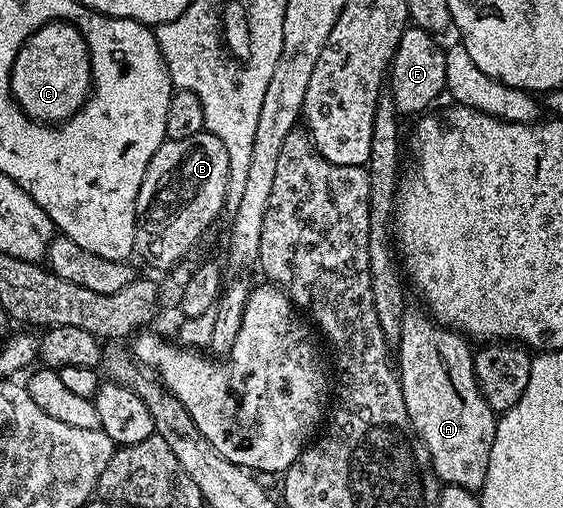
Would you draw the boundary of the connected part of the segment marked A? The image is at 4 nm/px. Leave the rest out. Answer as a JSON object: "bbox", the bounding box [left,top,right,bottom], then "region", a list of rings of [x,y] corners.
{"bbox":[397,309,497,492],"region":[[[407,309],[401,321],[397,370],[409,421],[429,453],[440,484],[478,492],[491,464],[497,415],[477,385],[470,345],[460,332],[435,322],[426,310]]]}

